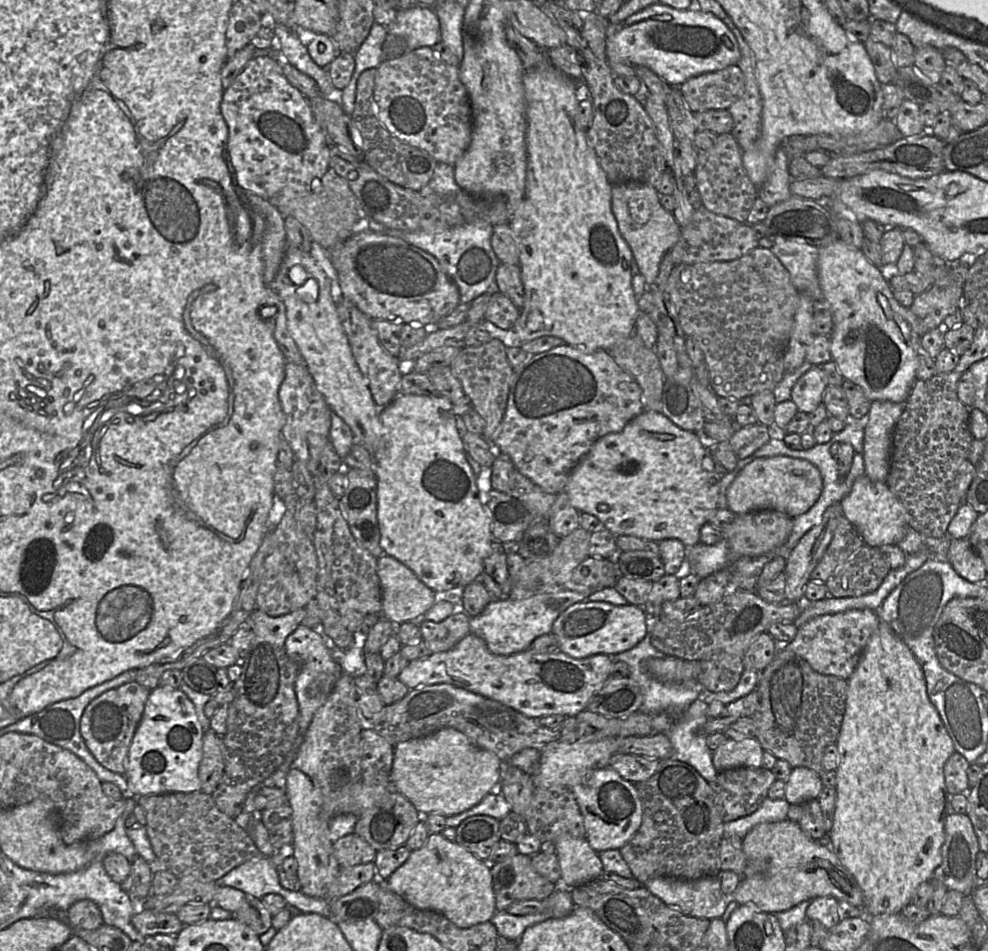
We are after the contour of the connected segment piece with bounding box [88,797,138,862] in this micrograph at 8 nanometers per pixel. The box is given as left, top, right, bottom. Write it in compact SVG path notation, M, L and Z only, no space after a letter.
M137 797L128 798L126 800L125 810L117 819L114 828L96 840L88 841L89 846L91 846L91 860L99 850L107 851L107 853L120 853L130 862L136 857L137 851L126 833L125 820L131 813L133 813L137 803Z

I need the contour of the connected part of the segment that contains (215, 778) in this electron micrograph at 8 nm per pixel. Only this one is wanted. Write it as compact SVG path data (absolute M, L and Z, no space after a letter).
M212 729L203 736L203 757L199 765L198 776L201 792L212 795L224 774L224 755L222 736Z

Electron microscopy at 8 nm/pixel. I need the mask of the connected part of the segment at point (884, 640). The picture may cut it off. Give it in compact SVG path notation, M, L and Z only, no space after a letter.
M884 621L879 622L877 630L870 637L861 658L847 680L845 712L836 740L839 762L836 769L836 804L833 826L829 832L831 849L840 863L853 875L864 895L863 910L866 917L900 913L911 903L912 897L923 882L929 882L935 869L942 863L941 848L945 840L945 821L950 813L951 795L945 784L944 765L955 752L955 748L939 713L931 703L923 670L909 647L895 634Z

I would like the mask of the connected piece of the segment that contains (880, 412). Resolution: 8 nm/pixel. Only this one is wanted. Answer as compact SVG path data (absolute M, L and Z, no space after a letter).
M871 401L864 431L865 475L873 482L886 482L891 462L892 434L906 402Z

